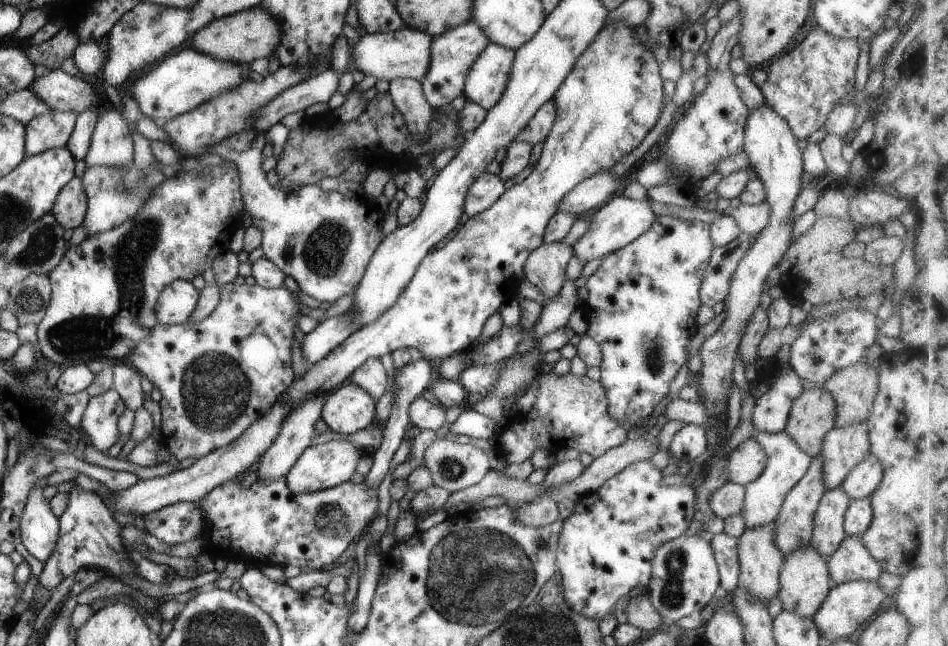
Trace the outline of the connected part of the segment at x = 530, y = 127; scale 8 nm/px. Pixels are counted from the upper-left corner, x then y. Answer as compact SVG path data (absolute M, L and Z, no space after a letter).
M550 99L540 105L536 114L528 120L528 124L524 124L524 128L520 130L516 140L536 146L545 140L554 122L556 122L556 104Z

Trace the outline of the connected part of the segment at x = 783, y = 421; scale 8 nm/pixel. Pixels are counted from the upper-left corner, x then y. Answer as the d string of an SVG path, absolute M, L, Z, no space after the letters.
M767 360L769 367L765 375L758 375L757 380L766 376L769 388L755 400L752 422L756 430L778 433L785 430L792 403L804 391L802 380L789 365L781 367L780 362Z

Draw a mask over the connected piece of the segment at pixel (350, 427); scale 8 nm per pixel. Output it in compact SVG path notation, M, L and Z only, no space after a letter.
M344 382L328 394L321 418L330 430L352 434L371 427L375 419L376 402L377 399L372 398L364 388Z

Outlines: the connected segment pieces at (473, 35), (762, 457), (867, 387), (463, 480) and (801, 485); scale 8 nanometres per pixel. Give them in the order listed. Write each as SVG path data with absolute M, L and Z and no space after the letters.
M472 20L434 37L430 68L424 80L421 80L424 96L431 107L436 109L451 105L454 98L462 94L470 67L489 44L488 36L482 32L480 25Z
M747 439L730 453L726 464L728 480L742 486L750 484L764 472L767 462L768 454L760 444L756 440Z
M860 360L837 370L824 384L836 402L836 427L860 424L870 416L878 394L878 372Z
M438 437L425 451L423 462L432 474L434 485L445 488L447 495L480 482L491 470L487 452L461 438L449 441L448 438Z
M822 456L813 457L806 474L802 480L788 492L784 502L781 504L780 514L776 518L776 536L774 536L774 544L780 548L780 552L786 557L796 548L809 546L809 540L814 526L814 515L819 505L820 499L826 492L824 486L824 476L822 476Z

